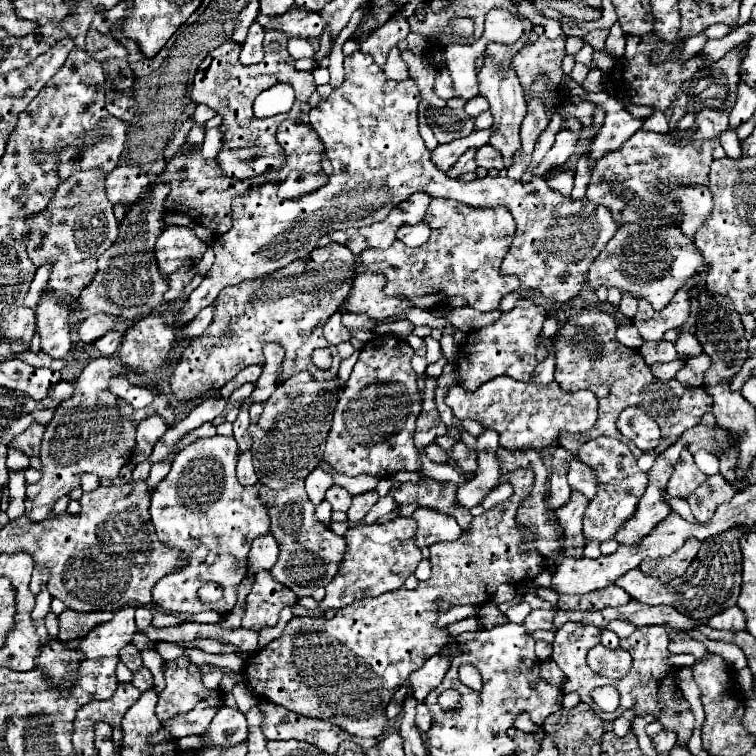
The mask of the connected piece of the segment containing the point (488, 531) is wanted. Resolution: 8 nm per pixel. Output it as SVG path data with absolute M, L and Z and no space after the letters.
M516 470L516 472L510 472L510 474L508 474L508 482L514 486L514 494L512 494L506 502L500 502L500 504L496 504L492 510L486 510L482 516L474 518L472 524L470 524L470 530L468 530L468 532L462 532L462 536L460 536L458 540L454 540L454 542L436 542L436 544L430 548L432 578L430 578L428 582L420 582L418 588L414 588L414 590L400 588L400 590L392 590L392 592L388 592L388 594L380 594L378 598L354 600L350 606L338 610L338 614L336 614L334 620L326 620L326 618L292 618L292 620L286 624L286 630L284 630L282 638L270 642L264 650L252 654L252 656L246 660L246 664L244 664L244 676L248 678L248 682L250 682L252 690L256 692L256 696L262 696L262 698L266 698L266 700L272 700L274 704L280 704L280 706L284 706L284 708L288 708L288 710L292 710L292 712L298 712L298 714L302 714L302 716L306 716L306 718L330 720L332 723L348 732L348 734L354 736L364 736L364 738L380 736L382 730L384 730L384 722L386 722L384 710L386 710L386 706L390 704L394 692L396 692L400 686L404 686L406 680L408 680L408 676L410 676L414 670L418 670L430 656L434 656L434 654L444 646L444 642L448 640L448 632L446 632L444 628L436 628L436 626L434 626L434 624L436 624L436 618L438 618L438 606L440 606L442 602L480 606L480 604L486 604L486 602L492 598L492 594L496 592L496 588L498 588L500 584L504 584L504 582L506 582L506 584L530 584L530 582L536 578L536 574L542 572L542 556L540 556L538 552L522 552L522 548L520 548L520 546L522 546L522 538L528 536L530 530L520 530L520 528L516 526L516 510L518 510L518 506L524 502L524 498L530 494L532 482L534 482L532 478L534 478L534 476L532 476L532 470Z

